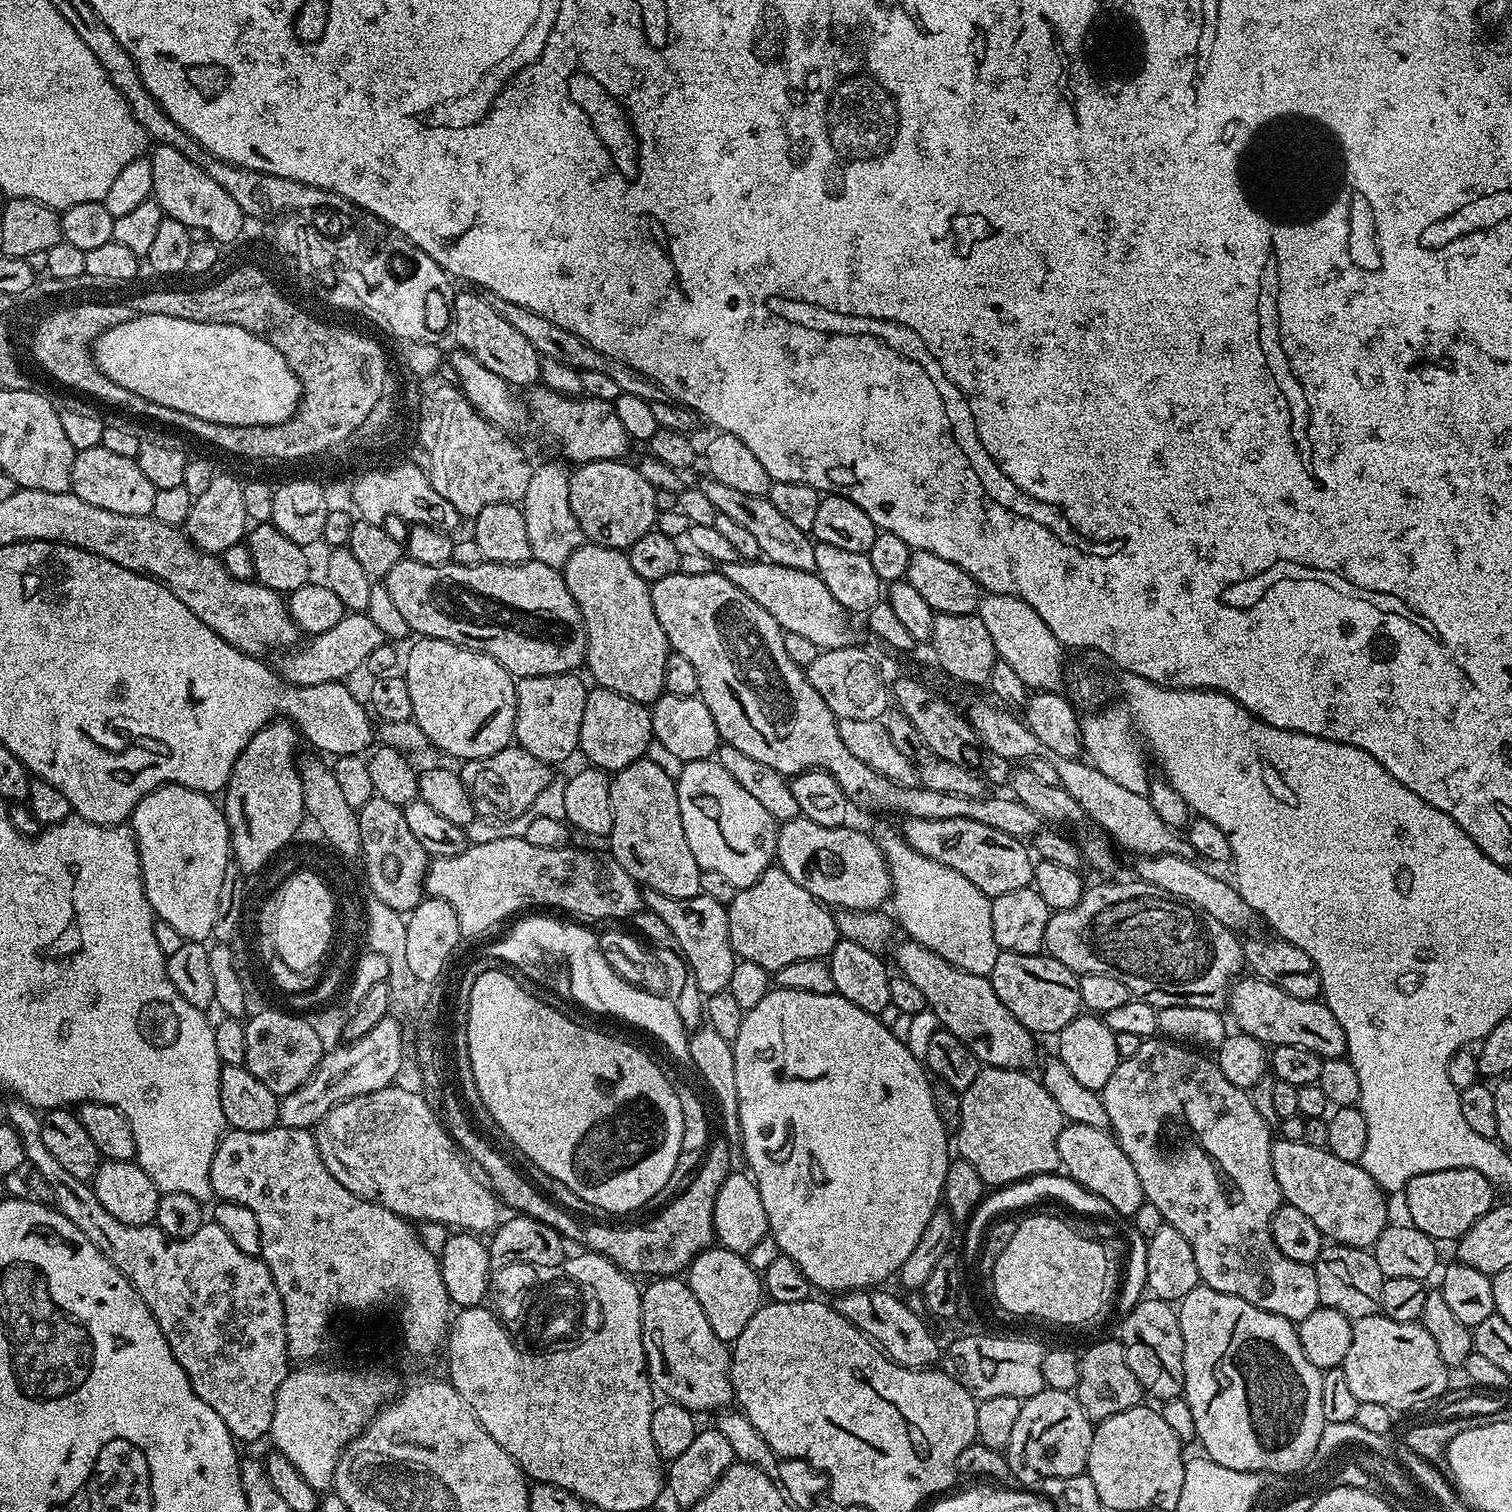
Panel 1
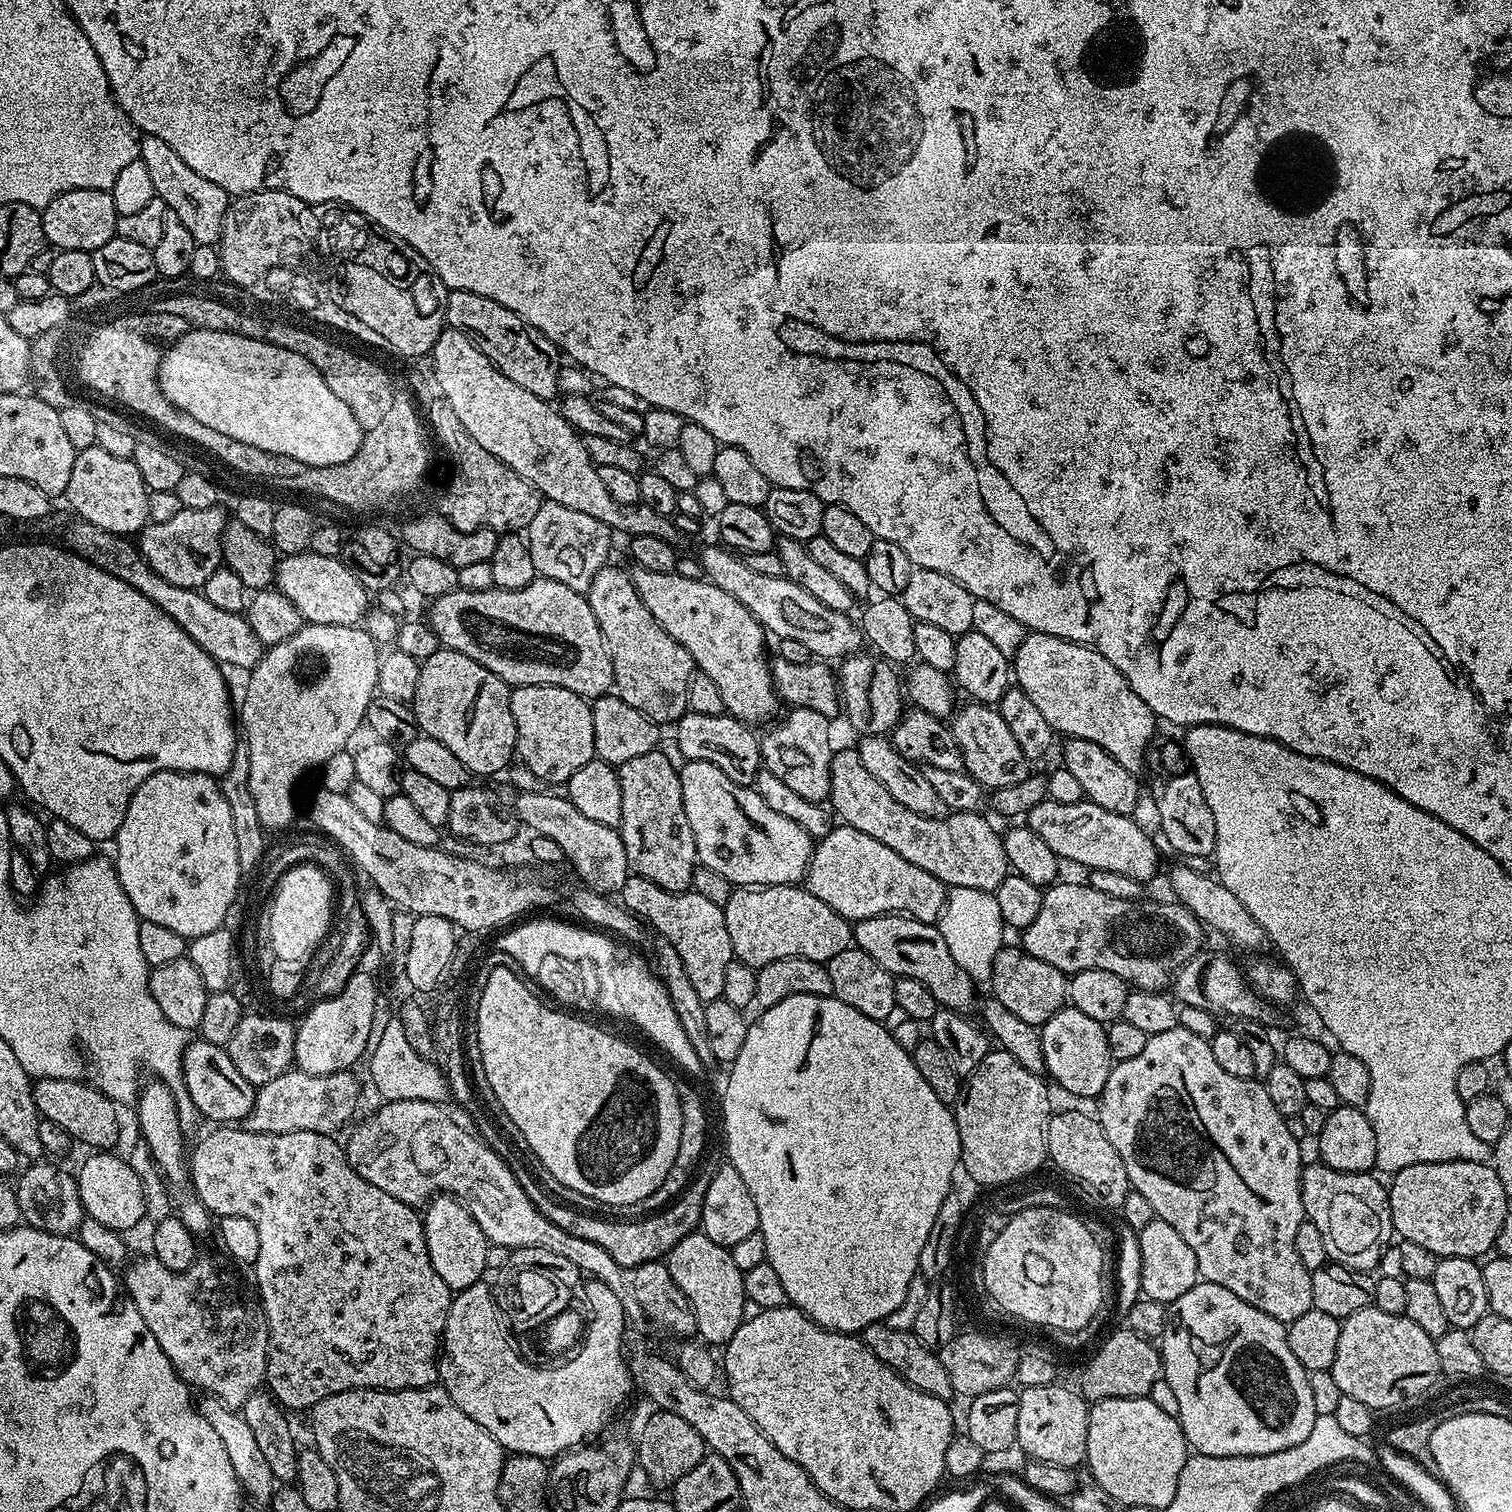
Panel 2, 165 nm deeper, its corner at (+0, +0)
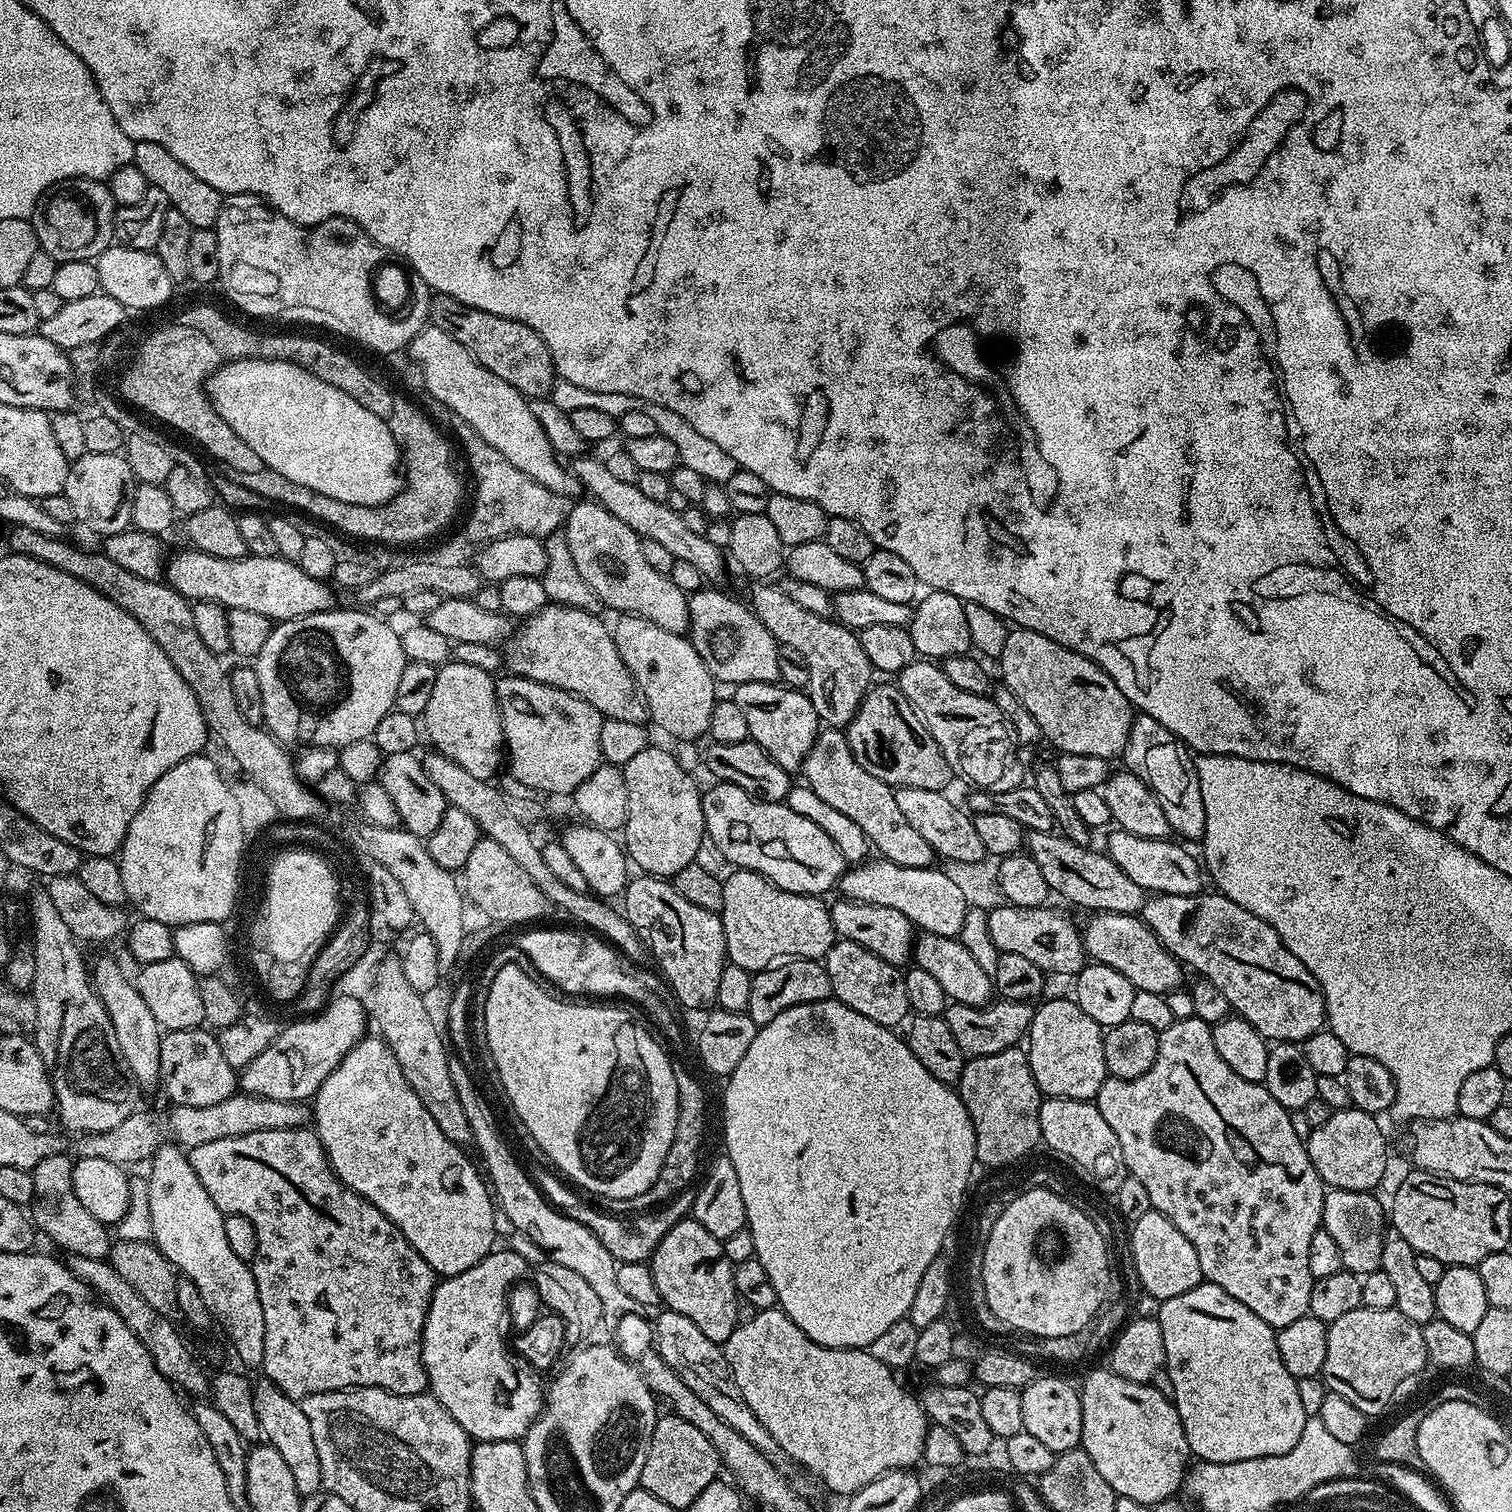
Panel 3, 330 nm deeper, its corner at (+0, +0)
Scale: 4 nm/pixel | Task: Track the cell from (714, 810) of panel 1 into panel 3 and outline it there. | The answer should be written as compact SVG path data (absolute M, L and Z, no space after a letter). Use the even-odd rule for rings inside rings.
M713 783L713 788L701 795L704 830L710 844L713 844L726 859L737 869L745 868L757 872L767 878L771 884L777 884L787 892L797 892L803 896L820 896L837 887L841 876L846 871L846 862L842 858L842 850L834 846L830 834L814 826L810 818L802 818L788 808L787 803L771 804L765 800L754 798L746 790L733 784Z

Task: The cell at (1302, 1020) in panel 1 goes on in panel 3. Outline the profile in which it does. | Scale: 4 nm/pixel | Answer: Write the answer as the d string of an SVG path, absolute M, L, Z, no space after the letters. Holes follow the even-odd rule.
M1094 912L1087 918L1089 920L1082 924L1084 949L1087 955L1095 963L1105 964L1114 970L1118 970L1118 974L1122 974L1122 978L1129 980L1138 992L1150 990L1151 992L1161 994L1172 994L1172 991L1183 982L1184 975L1186 975L1184 965L1161 946L1159 940L1150 930L1150 926L1145 924L1139 915L1131 916L1130 914L1118 914L1117 912Z

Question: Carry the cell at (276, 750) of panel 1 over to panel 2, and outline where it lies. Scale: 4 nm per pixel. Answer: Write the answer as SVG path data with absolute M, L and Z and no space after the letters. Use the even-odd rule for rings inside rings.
M305 623L304 627L298 630L298 634L290 634L290 638L286 638L286 642L278 642L277 644L271 645L271 647L269 647L267 651L265 651L263 658L260 659L258 663L256 663L254 667L251 668L251 670L247 673L246 683L243 685L243 688L242 688L242 699L239 701L239 704L238 704L238 720L239 720L239 723L242 725L243 735L246 737L246 739L248 740L250 744L249 784L250 784L250 790L252 794L260 794L260 796L264 796L264 794L286 794L286 790L284 790L284 788L290 788L290 786L284 786L284 784L299 785L301 781L303 781L302 778L304 775L307 774L307 772L312 772L315 770L315 768L317 771L317 769L319 769L322 765L324 765L325 762L327 762L331 756L333 756L334 754L338 754L339 752L345 751L345 749L349 747L348 739L350 739L351 736L354 735L355 732L359 730L359 728L362 728L362 725L365 723L365 720L368 714L368 707L370 706L372 697L374 693L376 692L376 683L378 682L378 666L380 665L381 655L382 655L382 652L381 652L381 649L378 647L376 640L374 638L370 638L370 634L367 632L366 629L364 629L363 626L357 626L355 624L318 625L318 624L312 624L312 623Z

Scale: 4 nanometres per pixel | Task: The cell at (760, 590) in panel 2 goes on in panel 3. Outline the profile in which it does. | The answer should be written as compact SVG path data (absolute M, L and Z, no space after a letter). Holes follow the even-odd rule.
M591 454L575 457L571 461L570 470L578 478L581 489L591 499L606 510L610 510L614 518L626 522L626 526L630 526L630 530L634 530L634 534L638 534L641 540L659 542L669 554L674 554L676 560L692 563L698 569L698 574L704 576L705 581L720 582L716 580L723 578L724 560L726 564L725 549L708 541L702 534L694 534L684 523L681 513L670 510L667 504L645 498L636 484L621 482L620 479L613 478L610 470L606 470L604 460L600 458L595 460Z

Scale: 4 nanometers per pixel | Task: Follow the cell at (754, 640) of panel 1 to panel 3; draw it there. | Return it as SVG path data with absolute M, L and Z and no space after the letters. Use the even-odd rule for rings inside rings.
M591 498L581 499L567 509L562 525L562 535L567 542L578 574L585 579L586 585L600 599L605 609L613 608L616 614L641 616L662 630L688 631L688 596L669 576L658 574L642 555L642 540L626 522L614 518L610 510Z

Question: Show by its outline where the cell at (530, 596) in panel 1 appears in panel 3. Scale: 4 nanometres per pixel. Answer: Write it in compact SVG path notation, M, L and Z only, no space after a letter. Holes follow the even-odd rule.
M549 603L523 621L502 645L502 664L513 676L521 676L563 692L581 696L600 711L601 717L644 724L649 719L646 698L634 682L612 637L612 628L586 609Z

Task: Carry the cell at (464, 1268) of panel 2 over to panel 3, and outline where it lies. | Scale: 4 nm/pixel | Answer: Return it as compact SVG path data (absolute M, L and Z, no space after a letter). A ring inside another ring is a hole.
M365 1035L338 1062L311 1101L310 1120L336 1177L366 1202L378 1206L441 1277L462 1274L493 1251L498 1208L481 1169L472 1165L463 1147L446 1138L379 1035Z

